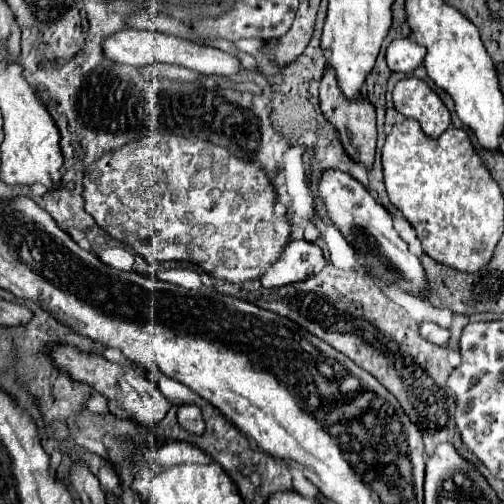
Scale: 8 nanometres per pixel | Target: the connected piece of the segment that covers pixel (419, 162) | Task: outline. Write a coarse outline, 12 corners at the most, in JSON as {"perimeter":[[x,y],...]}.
{"perimeter":[[423,80],[381,150],[389,200],[427,256],[491,260],[501,188]]}

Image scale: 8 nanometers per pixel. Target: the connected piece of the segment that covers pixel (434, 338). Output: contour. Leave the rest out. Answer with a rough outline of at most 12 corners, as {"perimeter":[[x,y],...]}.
{"perimeter":[[435,322],[421,324],[421,336],[445,346],[451,332]]}

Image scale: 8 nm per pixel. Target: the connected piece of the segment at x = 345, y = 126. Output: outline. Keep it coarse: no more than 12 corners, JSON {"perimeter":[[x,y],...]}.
{"perimeter":[[327,66],[323,116],[337,128],[345,152],[373,164],[377,126],[367,96],[345,98]]}

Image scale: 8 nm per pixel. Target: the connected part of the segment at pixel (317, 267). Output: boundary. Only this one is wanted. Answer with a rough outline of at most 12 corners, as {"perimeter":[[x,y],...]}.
{"perimeter":[[291,240],[263,272],[265,288],[303,282],[325,268],[317,244]]}

